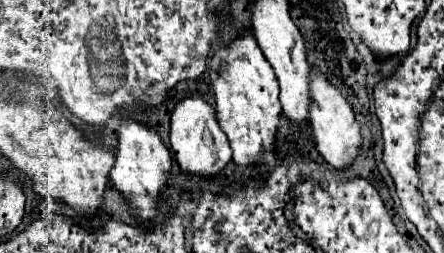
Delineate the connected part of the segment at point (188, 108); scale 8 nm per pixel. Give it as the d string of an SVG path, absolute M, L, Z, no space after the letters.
M200 94L186 96L174 106L170 116L170 144L180 168L186 174L200 174L202 178L216 176L232 160L232 150L218 124L214 106L210 106Z

